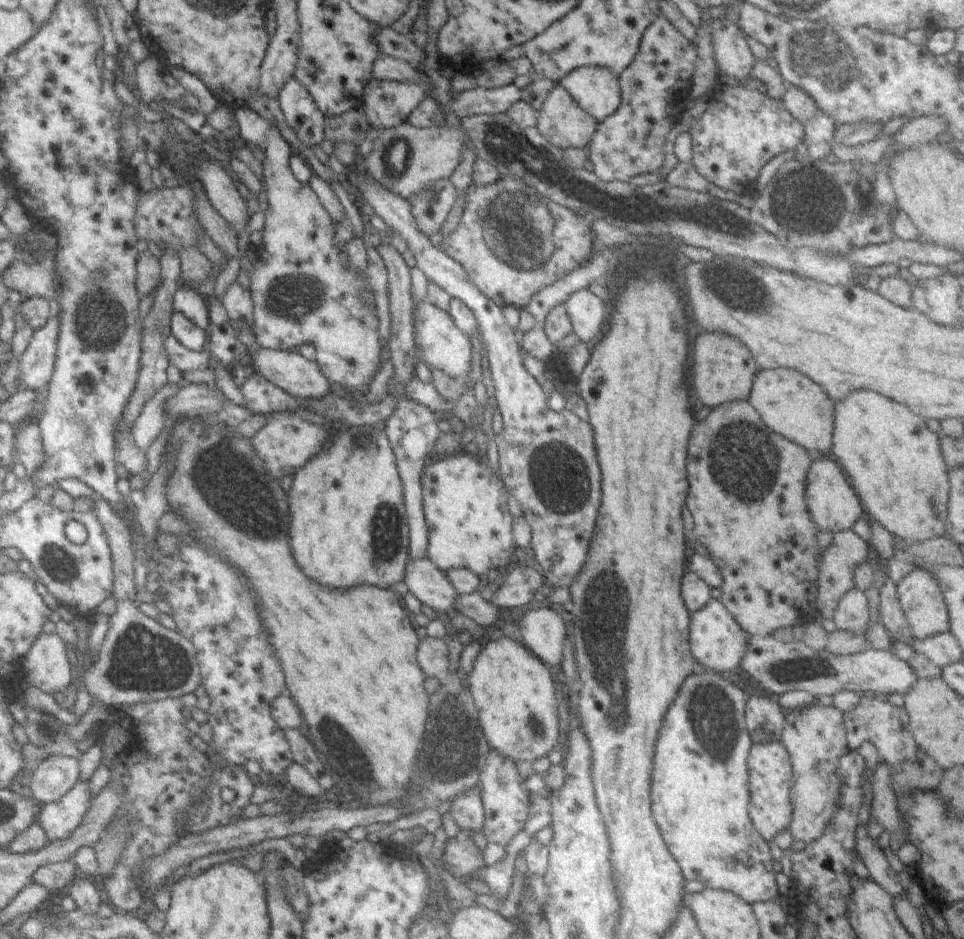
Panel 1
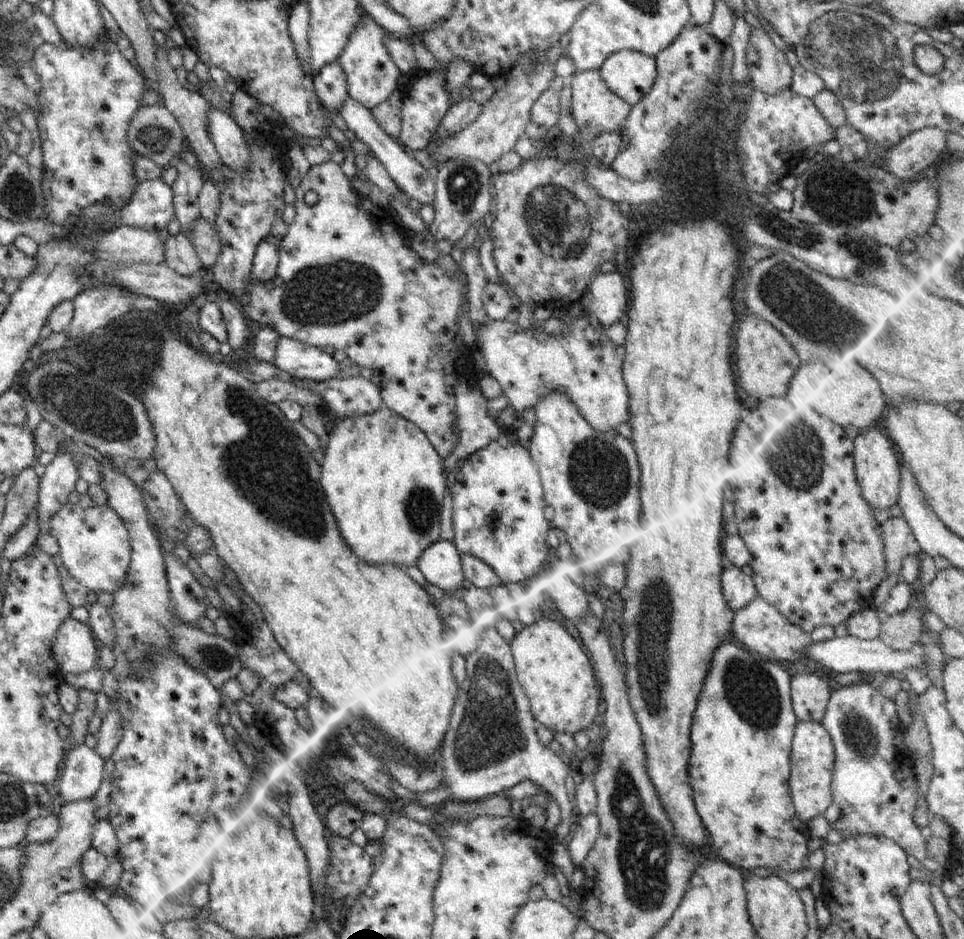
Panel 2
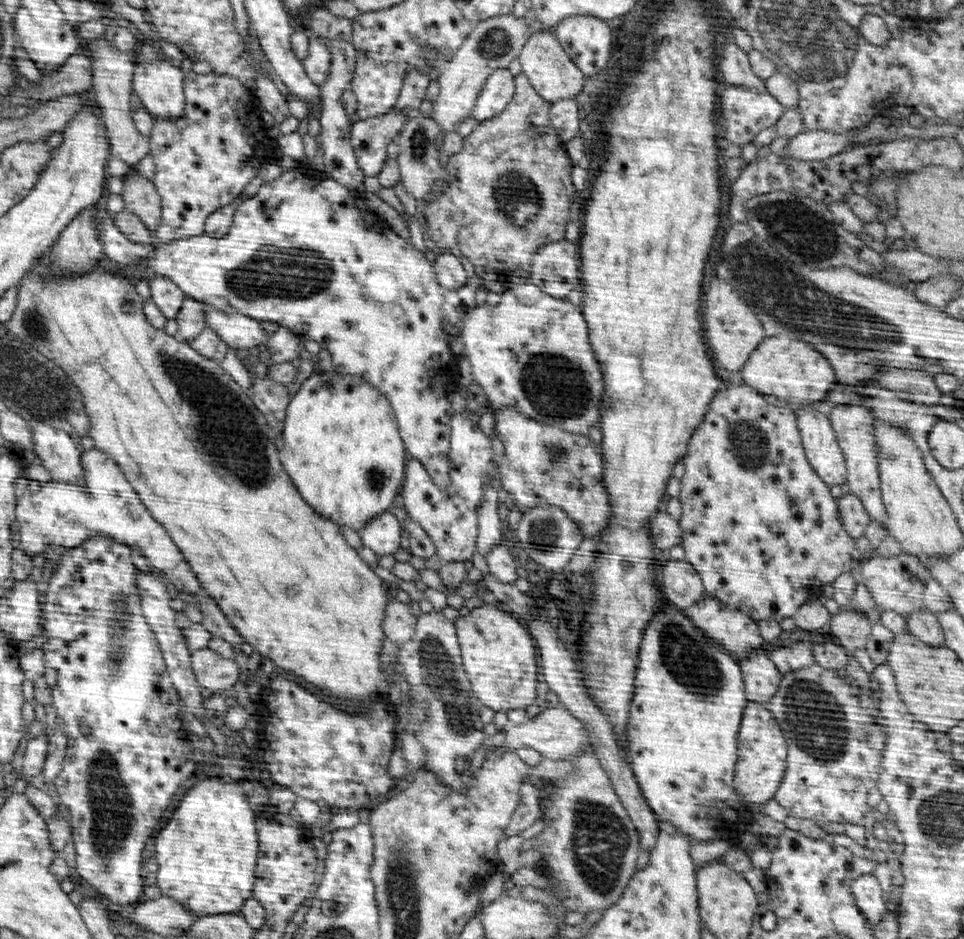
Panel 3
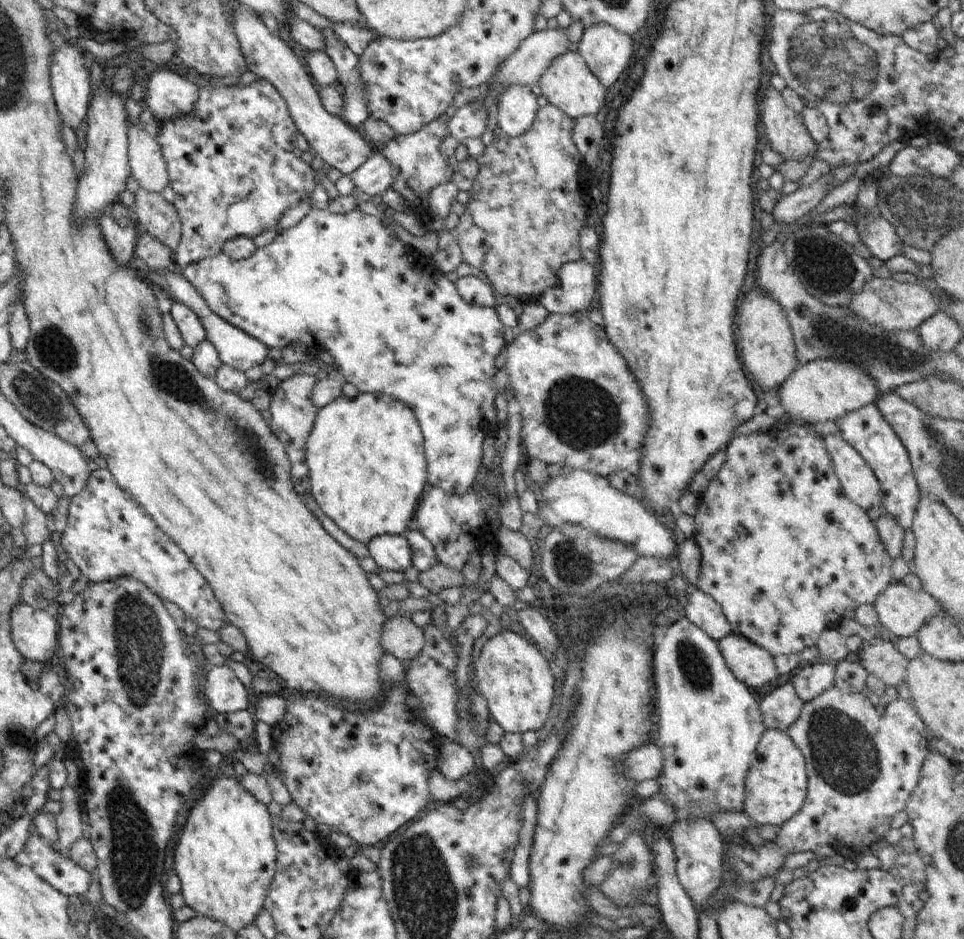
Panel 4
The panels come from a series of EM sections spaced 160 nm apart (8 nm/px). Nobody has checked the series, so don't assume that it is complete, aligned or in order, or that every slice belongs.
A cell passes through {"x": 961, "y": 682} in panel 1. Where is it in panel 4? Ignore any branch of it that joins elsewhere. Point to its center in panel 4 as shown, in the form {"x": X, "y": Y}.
{"x": 940, "y": 637}

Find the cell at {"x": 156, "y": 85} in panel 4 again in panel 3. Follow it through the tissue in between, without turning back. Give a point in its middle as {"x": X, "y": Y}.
{"x": 160, "y": 84}

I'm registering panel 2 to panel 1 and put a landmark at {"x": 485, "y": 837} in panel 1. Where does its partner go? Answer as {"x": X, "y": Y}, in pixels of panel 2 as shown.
{"x": 523, "y": 822}

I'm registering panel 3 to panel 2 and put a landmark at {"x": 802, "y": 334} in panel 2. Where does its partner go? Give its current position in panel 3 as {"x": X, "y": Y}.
{"x": 754, "y": 310}

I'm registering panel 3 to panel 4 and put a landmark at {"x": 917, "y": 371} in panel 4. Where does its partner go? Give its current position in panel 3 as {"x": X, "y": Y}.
{"x": 897, "y": 342}

